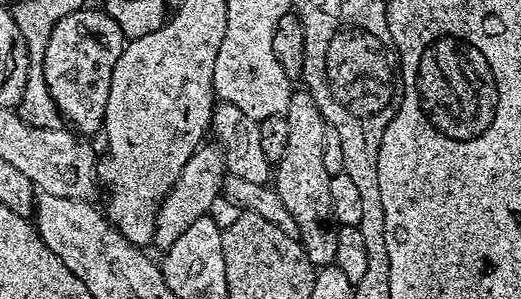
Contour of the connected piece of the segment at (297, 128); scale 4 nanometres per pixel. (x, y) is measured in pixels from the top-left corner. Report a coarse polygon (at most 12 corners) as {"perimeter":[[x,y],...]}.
{"perimeter":[[292,91],[273,187],[309,262],[331,266],[339,229],[325,170],[327,121]]}

